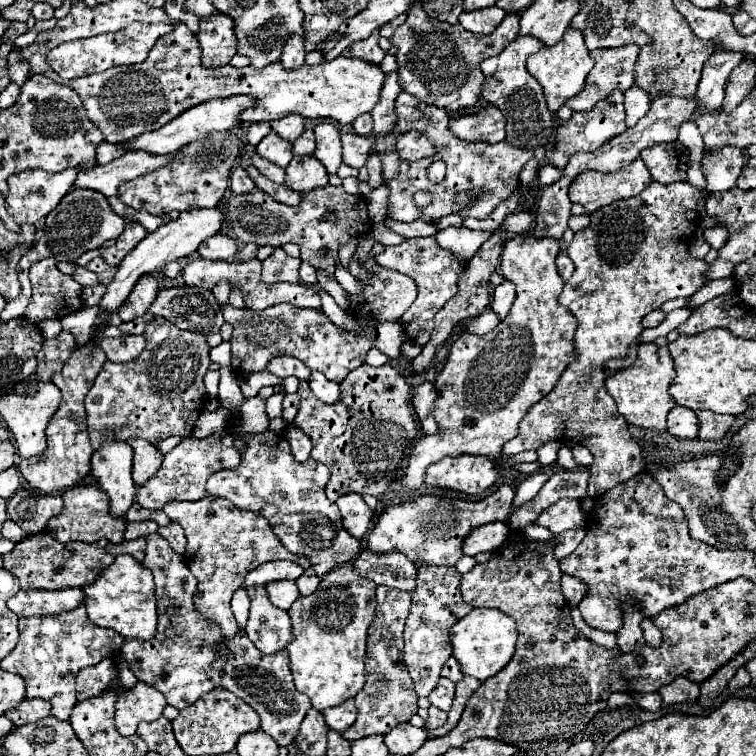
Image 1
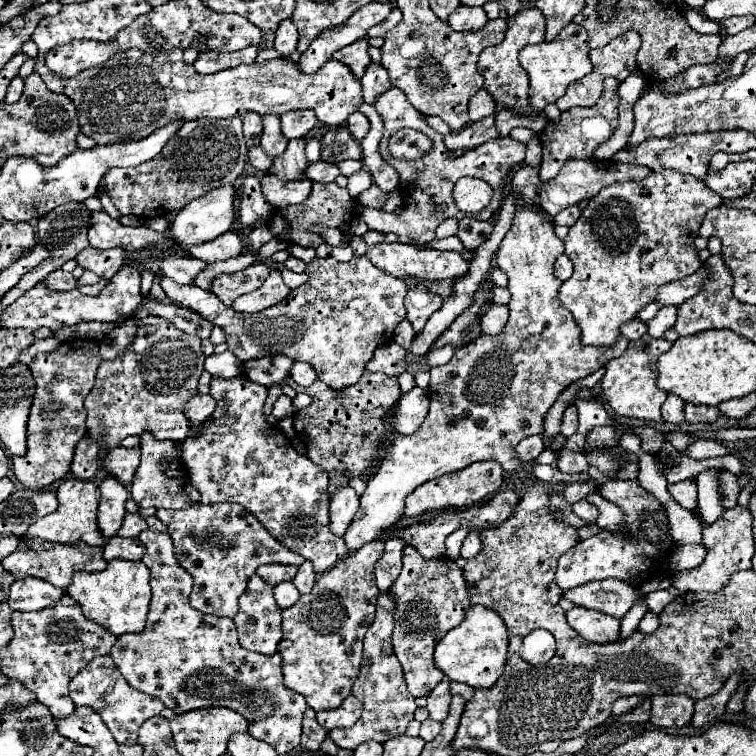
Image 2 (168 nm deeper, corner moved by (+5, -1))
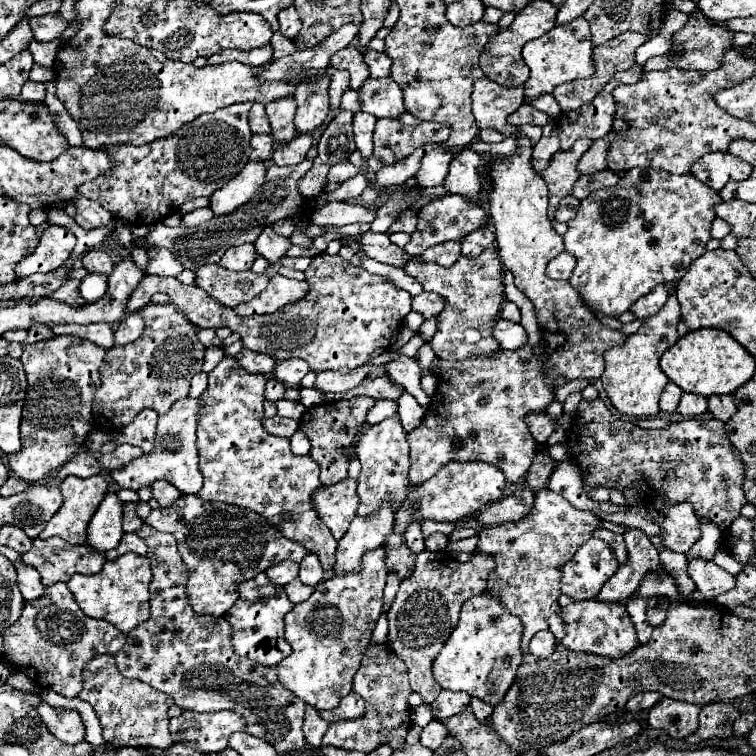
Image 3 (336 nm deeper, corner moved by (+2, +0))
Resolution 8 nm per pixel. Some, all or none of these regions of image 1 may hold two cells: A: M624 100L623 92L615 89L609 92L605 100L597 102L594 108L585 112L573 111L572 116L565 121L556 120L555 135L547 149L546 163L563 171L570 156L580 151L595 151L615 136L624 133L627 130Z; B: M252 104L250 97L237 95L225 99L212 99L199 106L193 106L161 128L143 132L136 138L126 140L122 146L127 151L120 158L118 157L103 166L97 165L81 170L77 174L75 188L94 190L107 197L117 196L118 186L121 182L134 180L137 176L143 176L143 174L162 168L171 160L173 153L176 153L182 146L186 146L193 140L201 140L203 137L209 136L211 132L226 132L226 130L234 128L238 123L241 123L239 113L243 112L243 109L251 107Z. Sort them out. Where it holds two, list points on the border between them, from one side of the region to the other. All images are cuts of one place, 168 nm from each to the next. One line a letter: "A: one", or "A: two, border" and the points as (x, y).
A: one
B: two, border (126, 151), (142, 150), (150, 154), (172, 154)

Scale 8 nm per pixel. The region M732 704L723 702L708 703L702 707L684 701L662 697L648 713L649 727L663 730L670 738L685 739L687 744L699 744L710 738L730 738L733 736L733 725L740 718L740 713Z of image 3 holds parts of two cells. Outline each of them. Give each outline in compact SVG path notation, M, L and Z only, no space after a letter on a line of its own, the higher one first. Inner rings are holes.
M662 697L648 713L649 727L663 730L670 738L685 739L699 726L701 707Z
M723 702L708 703L701 707L699 726L696 732L685 738L687 744L699 744L710 738L730 738L733 725L740 713L732 704Z

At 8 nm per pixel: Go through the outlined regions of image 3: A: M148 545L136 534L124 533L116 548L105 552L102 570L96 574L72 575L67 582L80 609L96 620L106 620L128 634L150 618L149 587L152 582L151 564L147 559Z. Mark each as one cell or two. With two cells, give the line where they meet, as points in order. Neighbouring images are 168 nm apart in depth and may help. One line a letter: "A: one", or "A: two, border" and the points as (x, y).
A: two, border (146, 556), (126, 552), (115, 558), (106, 559)

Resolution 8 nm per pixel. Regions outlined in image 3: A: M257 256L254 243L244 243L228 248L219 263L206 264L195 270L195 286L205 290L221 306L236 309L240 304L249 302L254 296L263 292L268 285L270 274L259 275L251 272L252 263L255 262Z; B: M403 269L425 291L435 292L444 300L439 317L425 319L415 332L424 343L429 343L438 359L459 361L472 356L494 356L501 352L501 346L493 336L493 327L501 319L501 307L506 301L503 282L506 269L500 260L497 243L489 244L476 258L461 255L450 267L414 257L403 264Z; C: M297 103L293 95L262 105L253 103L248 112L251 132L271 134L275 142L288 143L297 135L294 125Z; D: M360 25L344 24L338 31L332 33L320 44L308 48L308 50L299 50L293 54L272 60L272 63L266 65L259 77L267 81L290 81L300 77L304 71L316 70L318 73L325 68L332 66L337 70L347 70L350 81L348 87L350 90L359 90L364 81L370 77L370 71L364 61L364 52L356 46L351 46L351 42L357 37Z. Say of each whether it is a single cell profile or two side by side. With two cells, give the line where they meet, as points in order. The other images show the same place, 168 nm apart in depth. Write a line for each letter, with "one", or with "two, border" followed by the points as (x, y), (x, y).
A: two, border (218, 264), (236, 271), (250, 271)
B: two, border (439, 317), (436, 331), (429, 343)
C: two, border (265, 105), (264, 111), (270, 124), (271, 133)
D: two, border (349, 45), (342, 47), (331, 56), (329, 60), (330, 65)

